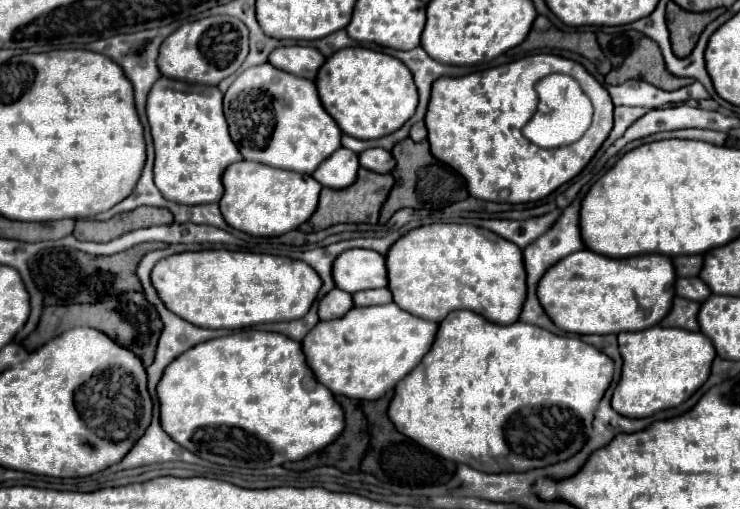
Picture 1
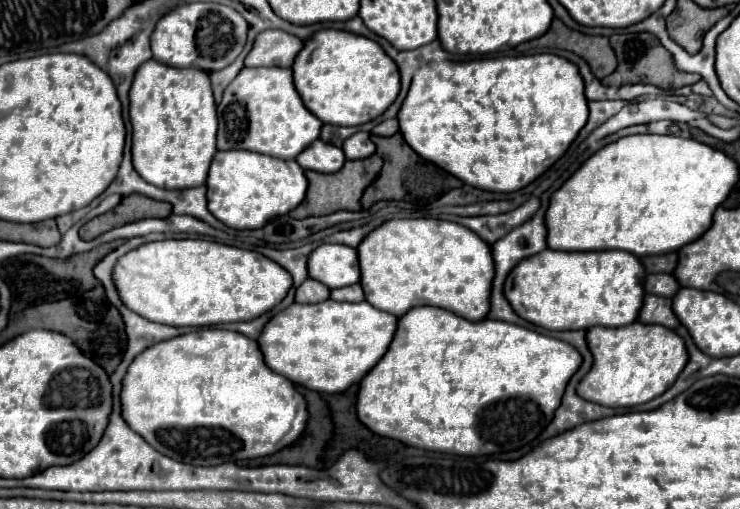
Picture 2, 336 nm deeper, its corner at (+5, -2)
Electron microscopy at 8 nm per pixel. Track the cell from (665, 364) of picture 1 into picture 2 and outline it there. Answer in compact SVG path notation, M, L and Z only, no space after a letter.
M635 321L625 327L591 327L587 341L595 361L577 391L583 399L605 407L635 407L663 395L689 361L683 339L663 325Z

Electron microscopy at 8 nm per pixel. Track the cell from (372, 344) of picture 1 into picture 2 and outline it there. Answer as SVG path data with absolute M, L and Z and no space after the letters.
M327 299L315 305L293 303L265 325L257 341L275 373L319 393L343 393L381 361L393 341L395 329L397 317L375 309L367 301L337 303Z

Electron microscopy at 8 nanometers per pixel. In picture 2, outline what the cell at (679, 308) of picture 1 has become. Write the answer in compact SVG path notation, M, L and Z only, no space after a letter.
M645 295L641 313L639 313L639 321L641 323L657 323L669 329L679 327L679 319L673 313L671 307L671 299L663 299L657 295Z

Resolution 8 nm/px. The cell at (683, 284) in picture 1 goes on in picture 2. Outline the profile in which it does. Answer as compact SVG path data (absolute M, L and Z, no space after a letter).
M667 273L647 275L647 279L645 279L645 293L673 298L679 289L681 289L681 285L677 283L677 279L673 275L667 275Z

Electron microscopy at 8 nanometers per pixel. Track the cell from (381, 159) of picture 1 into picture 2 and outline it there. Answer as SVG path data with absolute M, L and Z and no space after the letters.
M359 131L359 133L355 133L353 137L349 137L343 143L343 151L345 151L347 159L367 159L367 157L371 157L377 151L377 147L371 141L369 133Z

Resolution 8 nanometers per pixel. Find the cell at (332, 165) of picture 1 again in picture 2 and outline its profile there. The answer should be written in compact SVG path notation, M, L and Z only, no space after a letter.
M317 139L311 147L307 147L303 153L299 153L295 161L305 171L309 169L309 171L317 171L317 173L337 173L345 163L345 153L339 147Z

